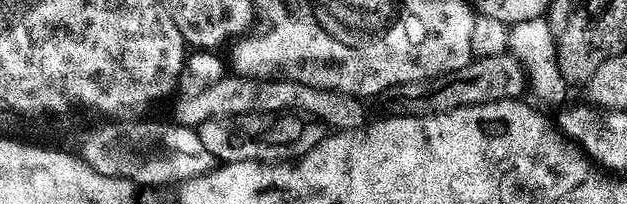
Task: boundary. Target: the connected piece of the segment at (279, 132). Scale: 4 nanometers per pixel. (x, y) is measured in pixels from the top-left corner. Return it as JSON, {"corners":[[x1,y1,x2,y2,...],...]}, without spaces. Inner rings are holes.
{"corners":[[275,114,272,116,233,116,223,120,209,120,198,125,196,129,200,142,208,149,208,154,214,156,218,162,244,162,254,160,257,162,293,162,298,157,308,154,312,146,322,141,324,135,323,125,313,118,303,118,298,114]]}

